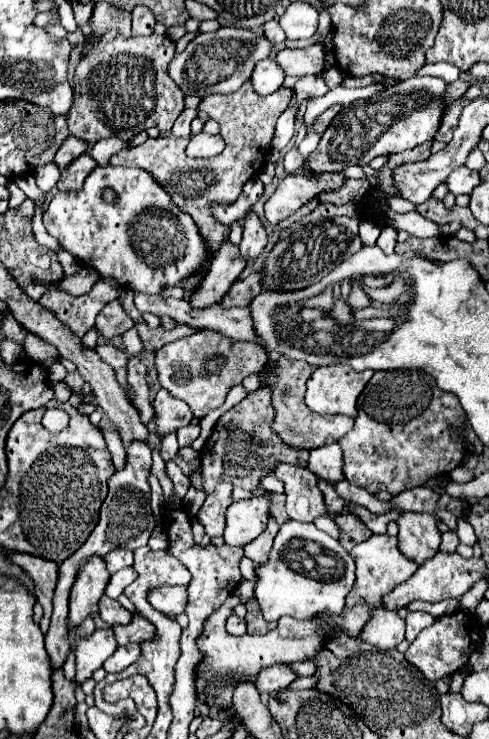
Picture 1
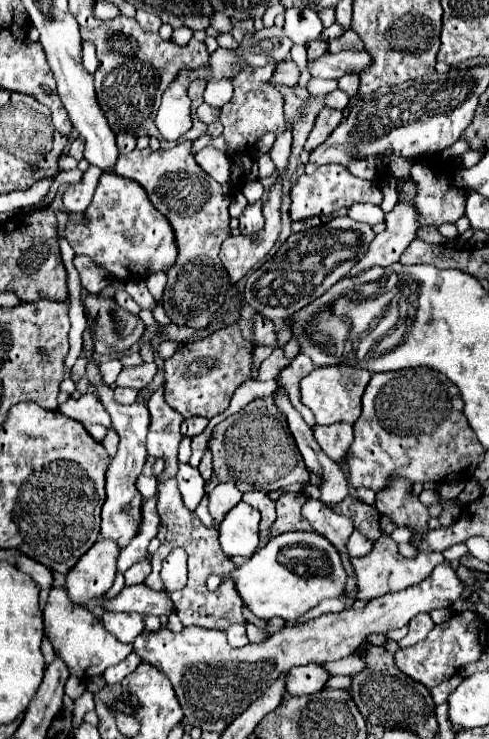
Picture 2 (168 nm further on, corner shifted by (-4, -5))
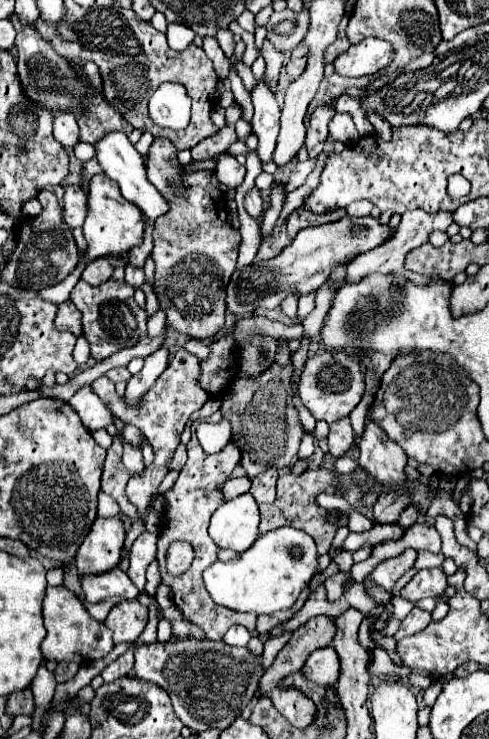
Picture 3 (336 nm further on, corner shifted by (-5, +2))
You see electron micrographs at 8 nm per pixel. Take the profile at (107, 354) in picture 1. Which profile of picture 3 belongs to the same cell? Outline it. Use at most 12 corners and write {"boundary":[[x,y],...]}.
{"boundary":[[159,310],[147,322],[147,336],[157,338],[165,328],[165,312]]}

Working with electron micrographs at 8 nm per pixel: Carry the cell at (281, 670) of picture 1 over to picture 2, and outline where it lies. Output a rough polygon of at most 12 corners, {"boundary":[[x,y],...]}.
{"boundary":[[322,663],[288,671],[286,691],[312,695],[330,675]]}

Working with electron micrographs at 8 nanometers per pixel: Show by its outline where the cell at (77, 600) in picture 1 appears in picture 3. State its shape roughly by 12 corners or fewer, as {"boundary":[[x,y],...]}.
{"boundary":[[97,518],[75,558],[79,574],[103,574],[121,558],[119,518]]}

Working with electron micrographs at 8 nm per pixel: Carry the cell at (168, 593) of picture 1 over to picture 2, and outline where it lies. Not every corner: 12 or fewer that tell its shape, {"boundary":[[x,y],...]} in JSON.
{"boundary":[[132,585],[104,611],[170,615],[174,603],[164,591]]}

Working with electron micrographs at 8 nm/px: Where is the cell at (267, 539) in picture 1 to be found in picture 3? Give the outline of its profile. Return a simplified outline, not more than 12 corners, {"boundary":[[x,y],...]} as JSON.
{"boundary":[[277,470],[253,480],[249,492],[259,504],[275,500]]}

